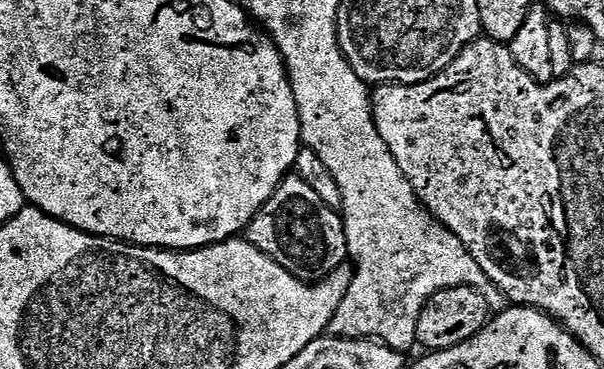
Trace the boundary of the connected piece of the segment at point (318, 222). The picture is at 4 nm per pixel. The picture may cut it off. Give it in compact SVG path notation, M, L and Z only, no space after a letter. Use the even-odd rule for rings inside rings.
M297 176L283 178L274 195L259 208L244 234L255 248L264 252L264 256L276 260L280 268L301 282L321 283L333 270L343 269L348 258L341 213L328 208L328 204L308 188L306 181Z

